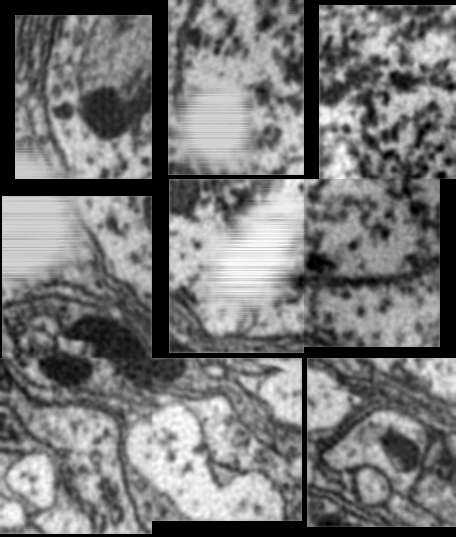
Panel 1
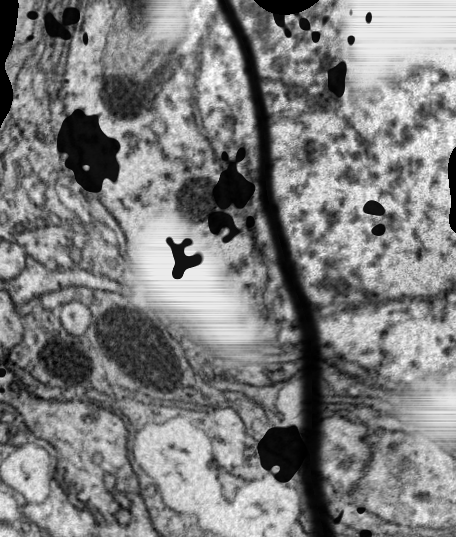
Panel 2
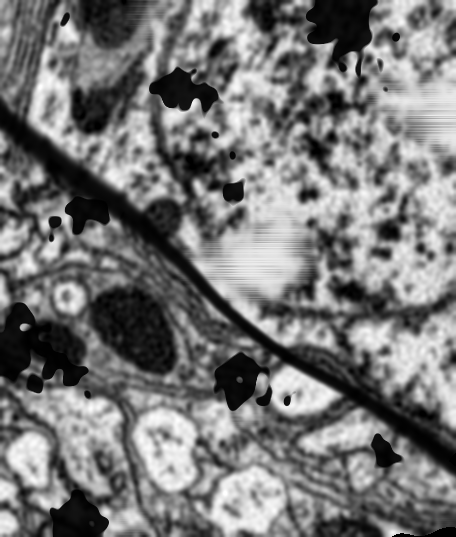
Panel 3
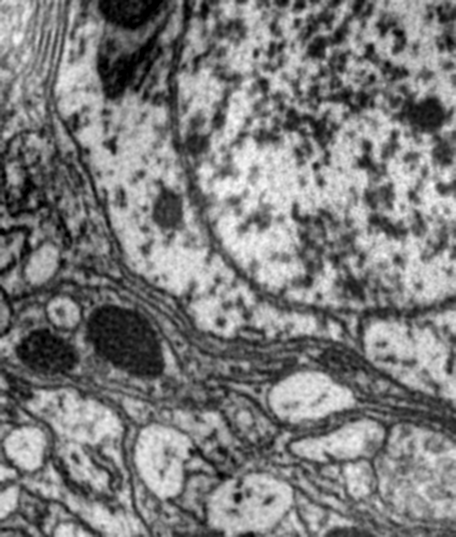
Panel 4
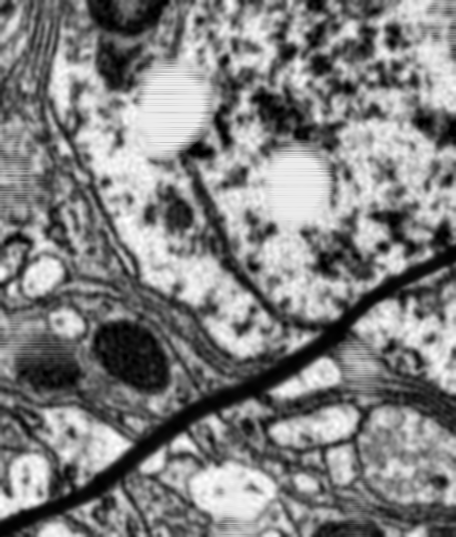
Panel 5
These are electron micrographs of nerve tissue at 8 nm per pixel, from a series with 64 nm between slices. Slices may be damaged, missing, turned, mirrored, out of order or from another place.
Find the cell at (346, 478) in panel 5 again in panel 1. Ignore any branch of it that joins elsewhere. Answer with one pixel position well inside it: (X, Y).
(371, 487)

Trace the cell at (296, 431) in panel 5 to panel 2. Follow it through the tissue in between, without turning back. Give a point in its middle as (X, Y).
(331, 447)

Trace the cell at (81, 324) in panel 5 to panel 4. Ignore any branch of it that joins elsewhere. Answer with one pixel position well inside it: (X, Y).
(63, 312)

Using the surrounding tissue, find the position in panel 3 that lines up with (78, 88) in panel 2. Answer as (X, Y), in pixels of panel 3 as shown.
(43, 113)

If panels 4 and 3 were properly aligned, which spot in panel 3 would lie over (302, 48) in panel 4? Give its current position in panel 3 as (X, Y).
(298, 59)

